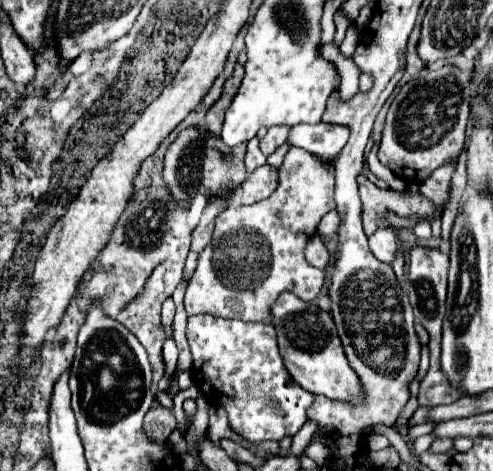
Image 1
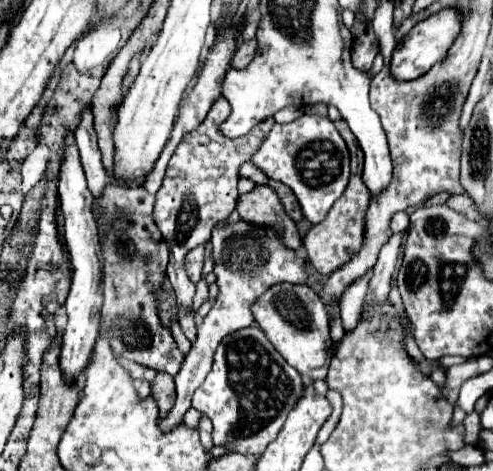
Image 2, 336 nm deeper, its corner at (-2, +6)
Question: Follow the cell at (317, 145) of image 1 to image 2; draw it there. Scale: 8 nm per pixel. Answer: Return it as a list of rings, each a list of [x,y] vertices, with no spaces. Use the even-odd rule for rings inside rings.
[[[303,115],[287,125],[273,125],[261,147],[253,153],[251,163],[269,179],[285,183],[297,197],[303,217],[317,225],[333,203],[343,195],[349,181],[349,151],[329,117]]]

